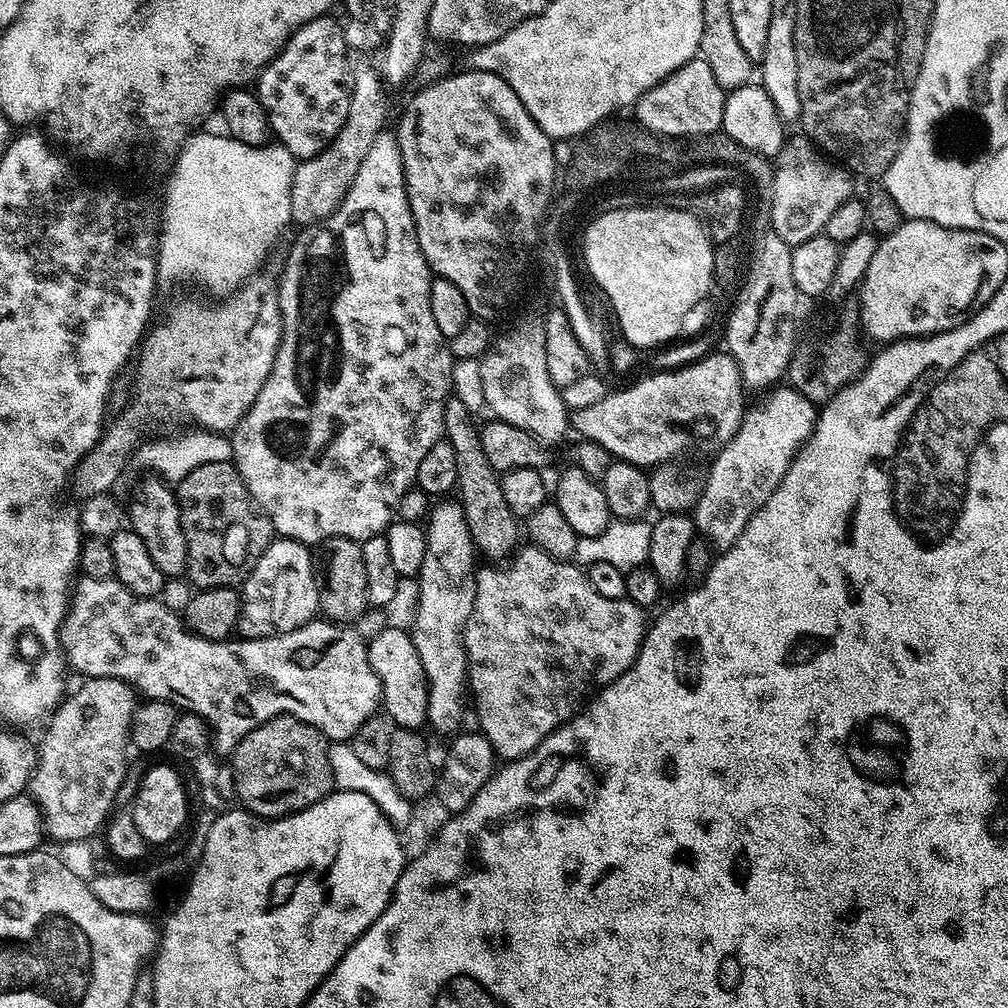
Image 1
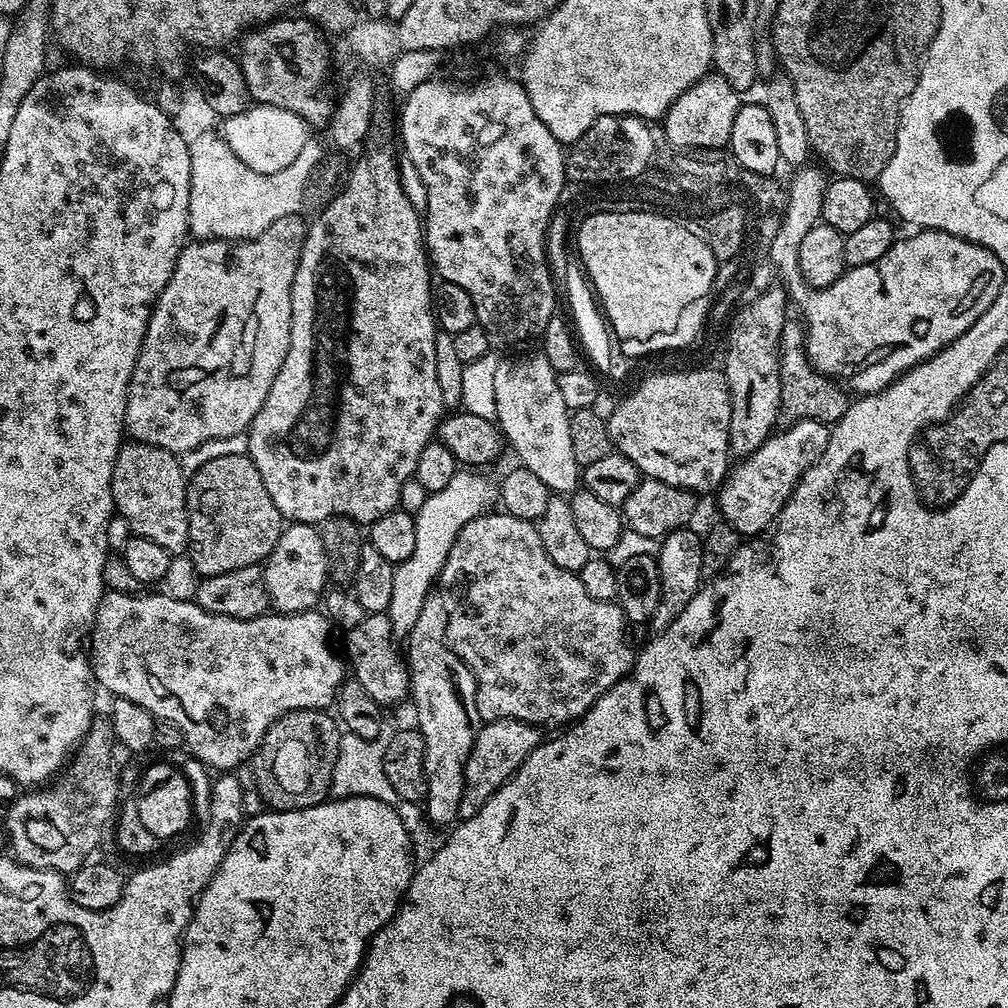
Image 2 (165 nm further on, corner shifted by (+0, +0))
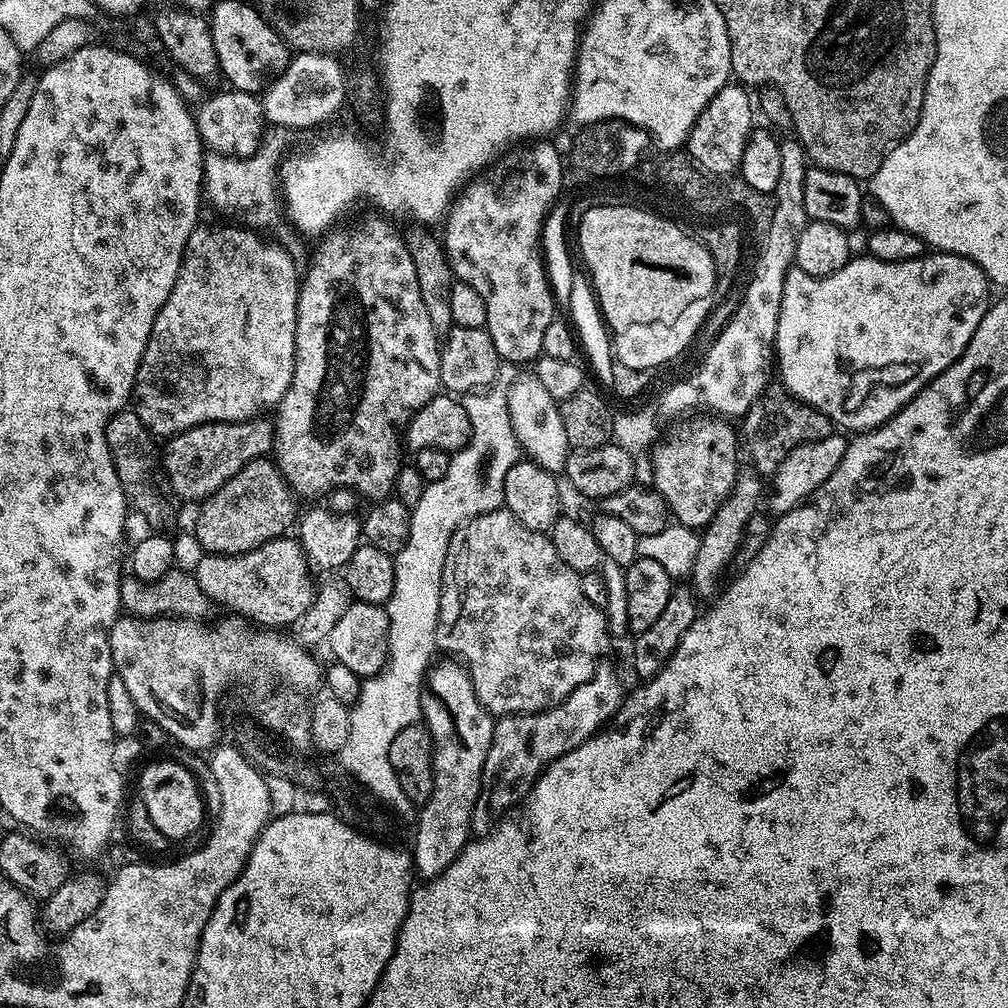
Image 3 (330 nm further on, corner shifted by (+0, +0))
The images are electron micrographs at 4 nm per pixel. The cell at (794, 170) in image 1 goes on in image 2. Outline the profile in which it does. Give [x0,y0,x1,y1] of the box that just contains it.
[774,165,1006,394]

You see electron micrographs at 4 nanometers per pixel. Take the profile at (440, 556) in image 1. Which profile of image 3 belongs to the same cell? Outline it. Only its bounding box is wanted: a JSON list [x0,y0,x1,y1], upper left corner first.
[410,662,494,878]

